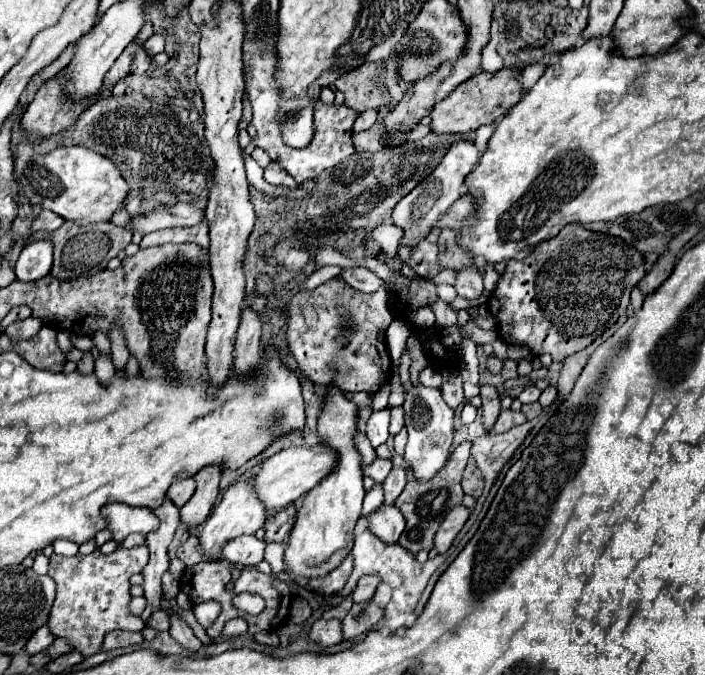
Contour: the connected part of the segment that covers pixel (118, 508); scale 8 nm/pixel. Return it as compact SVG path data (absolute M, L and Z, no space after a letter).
M122 502L106 504L102 508L102 516L108 520L108 530L112 532L112 538L118 544L132 532L148 534L148 532L156 530L160 524L160 520L152 514L152 510L128 506Z

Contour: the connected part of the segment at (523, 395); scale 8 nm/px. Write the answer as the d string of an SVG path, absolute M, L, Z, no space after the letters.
M526 386L520 394L518 394L518 400L522 402L522 404L530 404L530 402L538 402L538 398L540 398L540 390L536 388L536 386Z

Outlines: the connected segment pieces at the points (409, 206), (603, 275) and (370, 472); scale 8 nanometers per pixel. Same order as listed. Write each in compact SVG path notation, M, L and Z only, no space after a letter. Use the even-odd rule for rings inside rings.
M468 140L454 142L448 154L438 164L438 168L428 178L424 178L406 198L402 198L398 206L394 206L394 214L390 216L390 222L404 230L400 246L410 246L414 250L414 246L418 246L418 242L422 242L422 238L430 234L430 230L434 228L434 222L438 222L438 218L442 218L442 214L446 214L446 210L464 194L466 190L464 180L472 172L476 160L478 160L478 150L474 142L468 142Z
M568 224L560 230L558 238L542 242L526 258L506 262L506 270L496 284L492 298L488 300L488 312L498 320L498 334L506 344L524 346L532 356L550 354L554 362L562 362L566 356L586 348L606 328L616 324L620 314L626 312L630 292L644 276L644 270L642 254L622 238L590 232L578 224ZM542 284L546 284L546 306L540 304Z
M376 458L372 464L362 464L362 474L370 476L374 482L382 484L384 478L388 476L392 468L392 460L390 458Z

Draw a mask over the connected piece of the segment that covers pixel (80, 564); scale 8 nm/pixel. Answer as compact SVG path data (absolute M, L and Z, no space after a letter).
M118 546L112 554L102 554L98 548L88 554L76 554L72 558L52 554L48 576L56 582L56 600L48 618L50 632L62 636L68 644L78 650L84 658L96 654L102 648L102 640L112 630L142 630L146 624L140 616L128 610L130 596L130 576L144 570L148 562L148 546L124 548Z

